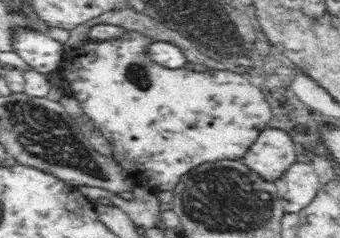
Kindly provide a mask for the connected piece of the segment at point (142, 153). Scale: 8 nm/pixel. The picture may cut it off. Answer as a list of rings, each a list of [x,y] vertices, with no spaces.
[[[139,33],[125,35],[123,39],[117,39],[117,41],[87,41],[85,45],[81,45],[77,49],[67,49],[65,51],[63,65],[61,65],[61,69],[55,71],[55,75],[59,77],[59,81],[67,83],[67,95],[77,99],[79,107],[83,107],[83,113],[109,139],[109,143],[113,147],[111,157],[123,167],[123,171],[127,171],[127,177],[131,179],[131,185],[143,185],[143,187],[149,187],[155,193],[159,193],[159,191],[175,191],[181,177],[187,175],[189,171],[193,171],[195,167],[201,167],[203,163],[213,163],[213,161],[219,161],[219,159],[241,161],[245,157],[245,153],[253,147],[253,143],[259,139],[261,131],[267,129],[267,123],[271,121],[271,109],[269,109],[269,99],[265,99],[265,95],[261,95],[261,91],[255,85],[251,85],[243,75],[237,75],[233,71],[223,71],[223,69],[207,69],[205,73],[197,73],[197,71],[191,71],[187,67],[167,69],[167,67],[155,63],[149,57],[149,51],[147,51],[149,45],[151,45],[149,39],[139,35]]]

